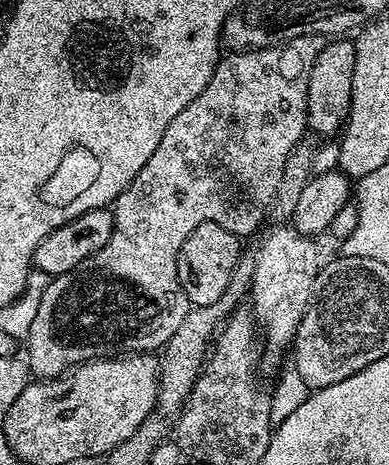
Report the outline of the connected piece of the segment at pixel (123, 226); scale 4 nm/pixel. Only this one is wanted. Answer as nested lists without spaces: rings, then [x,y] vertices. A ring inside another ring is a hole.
[[[305,34],[296,36],[287,42],[278,42],[275,46],[259,46],[227,53],[227,58],[226,55],[219,57],[218,66],[214,70],[212,80],[208,80],[204,92],[200,92],[200,96],[196,96],[196,100],[192,100],[192,104],[188,104],[188,108],[184,108],[184,112],[180,112],[180,116],[176,116],[176,120],[172,120],[172,124],[164,128],[160,148],[152,152],[148,164],[140,168],[136,180],[132,180],[132,184],[128,184],[128,188],[124,188],[124,192],[113,202],[114,231],[108,239],[108,244],[104,244],[100,252],[88,256],[88,260],[81,262],[76,268],[51,277],[47,281],[50,283],[47,284],[46,291],[38,298],[38,307],[35,308],[34,315],[30,318],[30,331],[27,332],[26,338],[24,334],[24,354],[26,350],[28,369],[35,379],[54,378],[57,374],[65,374],[72,366],[79,366],[82,362],[91,362],[93,358],[145,354],[161,351],[165,347],[172,332],[176,332],[176,328],[184,324],[184,316],[192,308],[178,279],[178,253],[184,240],[188,240],[188,236],[192,236],[195,228],[205,222],[215,222],[228,228],[228,232],[245,236],[245,234],[252,233],[265,218],[268,218],[274,204],[276,188],[280,188],[280,176],[284,176],[284,164],[288,160],[288,152],[292,152],[297,142],[303,141],[308,130],[306,125],[308,76],[312,72],[312,64],[316,64],[316,56],[320,56],[323,45],[323,35]]]

